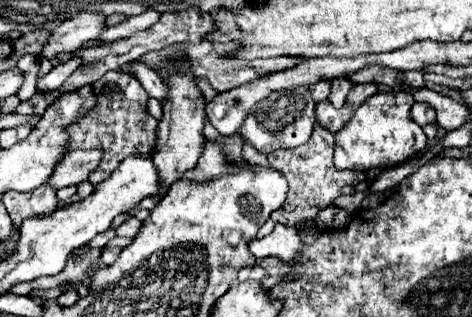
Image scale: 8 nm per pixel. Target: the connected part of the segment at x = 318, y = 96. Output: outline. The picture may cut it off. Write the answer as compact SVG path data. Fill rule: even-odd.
M320 80L316 84L310 84L310 92L314 102L324 102L330 94L330 80Z

